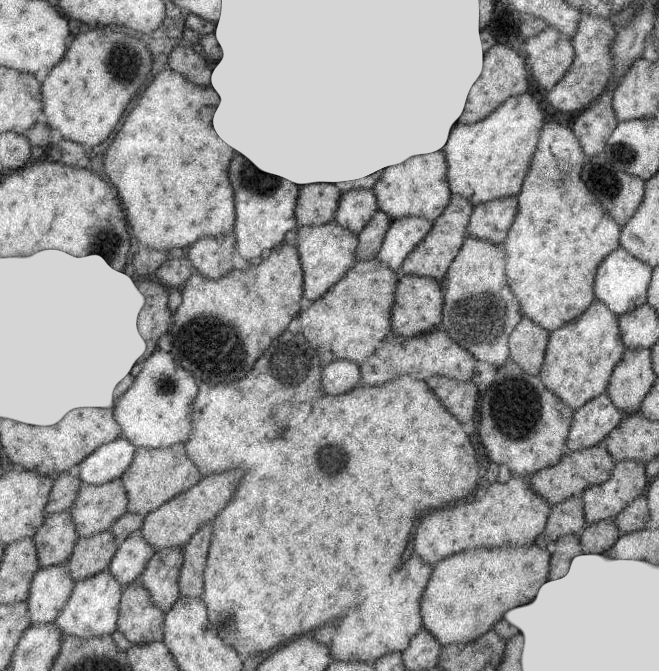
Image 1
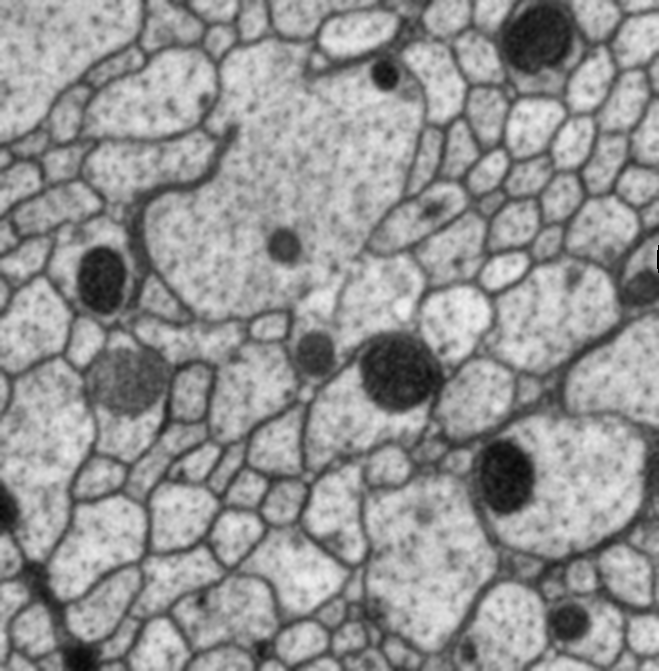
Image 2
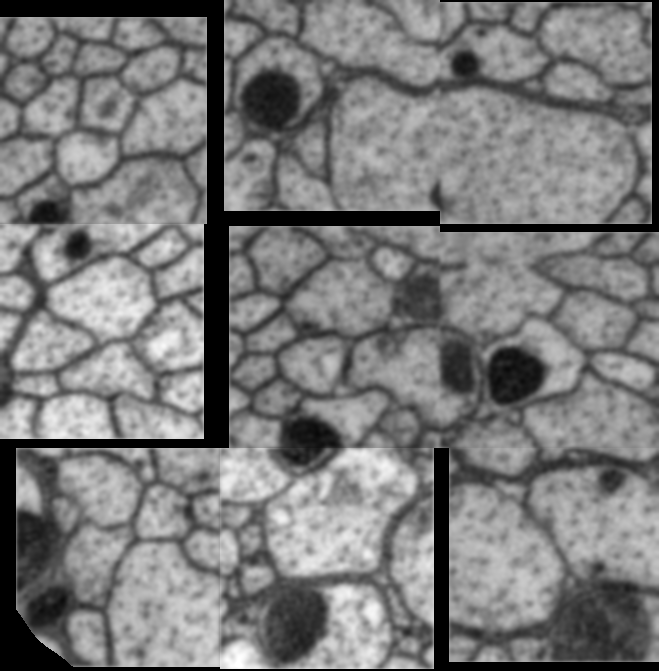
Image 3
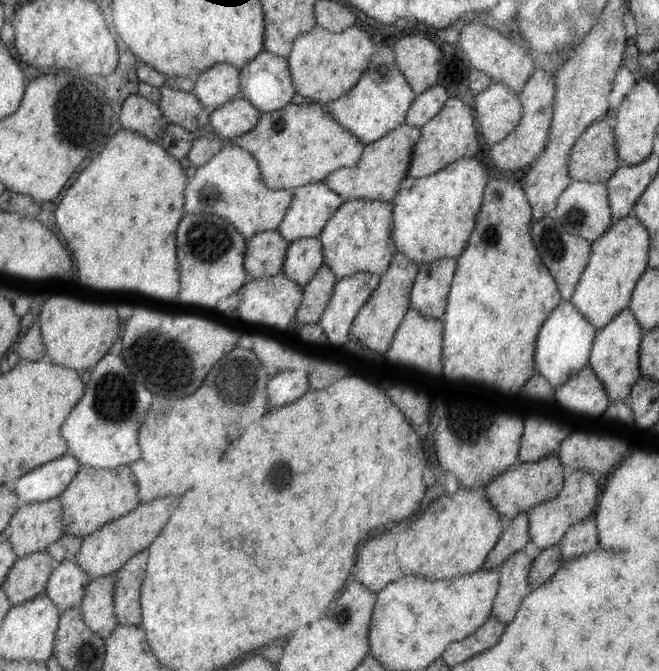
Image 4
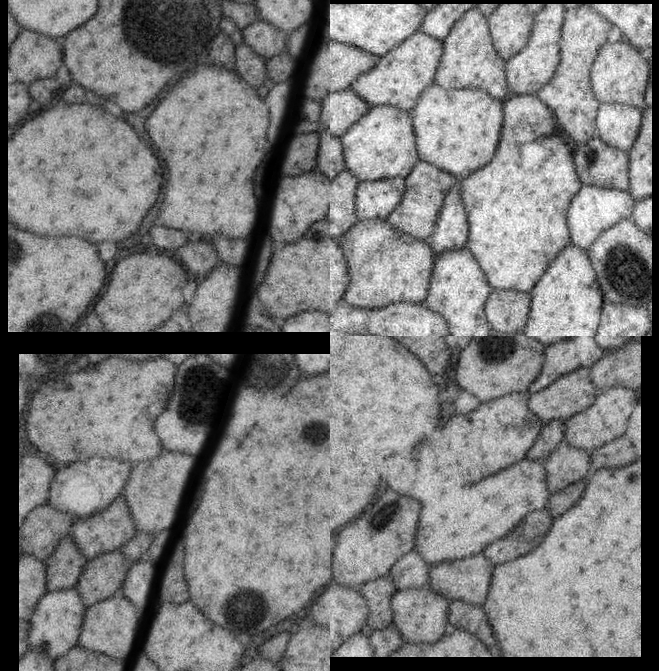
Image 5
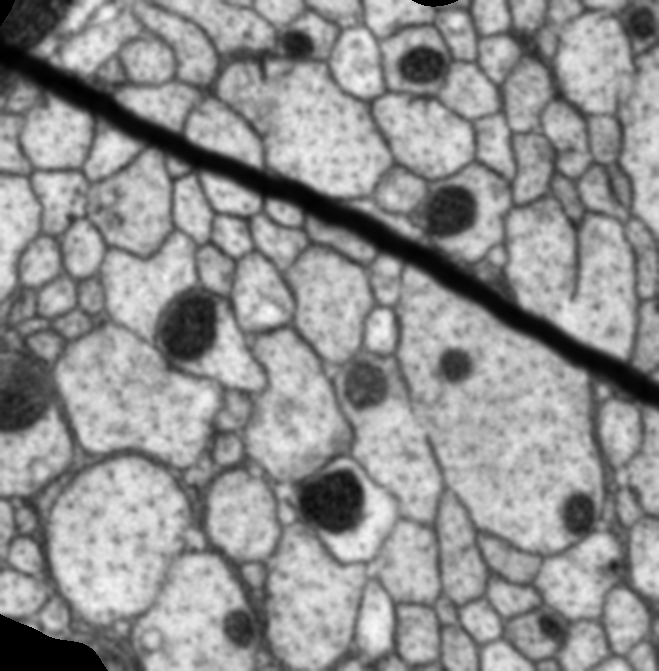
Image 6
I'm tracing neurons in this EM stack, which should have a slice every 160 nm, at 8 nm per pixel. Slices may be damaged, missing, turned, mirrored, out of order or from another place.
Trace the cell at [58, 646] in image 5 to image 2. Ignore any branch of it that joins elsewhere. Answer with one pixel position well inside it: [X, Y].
[569, 142]

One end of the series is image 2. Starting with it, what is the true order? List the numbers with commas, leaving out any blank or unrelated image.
2, 1, 4, 3, 6, 5

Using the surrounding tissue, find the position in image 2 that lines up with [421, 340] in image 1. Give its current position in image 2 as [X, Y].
[190, 357]

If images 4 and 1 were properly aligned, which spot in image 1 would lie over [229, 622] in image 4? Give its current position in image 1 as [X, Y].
[290, 597]

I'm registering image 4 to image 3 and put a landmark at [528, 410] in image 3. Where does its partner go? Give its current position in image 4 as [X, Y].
[79, 389]

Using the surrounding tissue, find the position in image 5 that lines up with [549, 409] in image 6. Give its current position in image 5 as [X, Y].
[322, 541]

